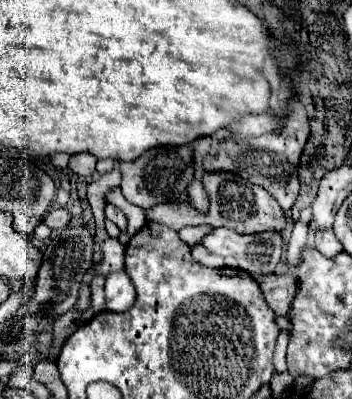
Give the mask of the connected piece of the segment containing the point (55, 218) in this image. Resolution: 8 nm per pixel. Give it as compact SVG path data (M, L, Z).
M58 208L58 210L52 210L48 214L44 214L42 218L42 224L46 224L48 228L56 230L56 228L62 228L70 222L70 214L64 210L64 208Z

